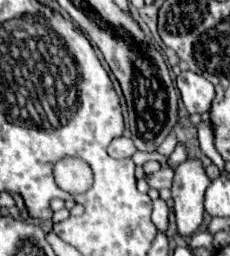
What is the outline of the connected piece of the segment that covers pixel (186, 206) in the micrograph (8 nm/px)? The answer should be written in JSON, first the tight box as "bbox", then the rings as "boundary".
{"bbox":[172,159,210,237],"boundary":[[[188,159],[176,167],[172,199],[176,213],[176,231],[182,237],[190,237],[200,229],[204,215],[204,193],[208,185],[210,179],[206,177],[200,161]]]}

